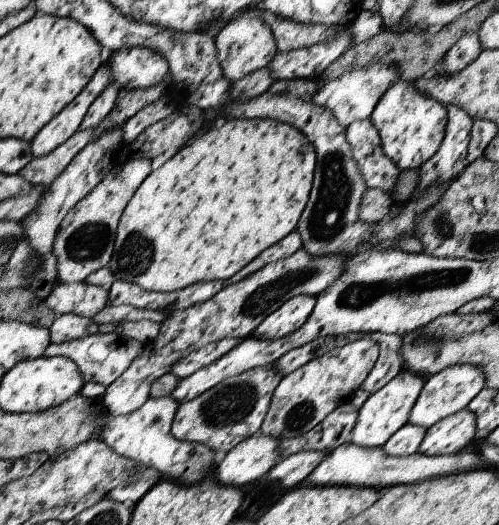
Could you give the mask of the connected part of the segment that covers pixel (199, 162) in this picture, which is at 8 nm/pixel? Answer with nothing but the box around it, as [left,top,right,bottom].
[108,118,317,292]

